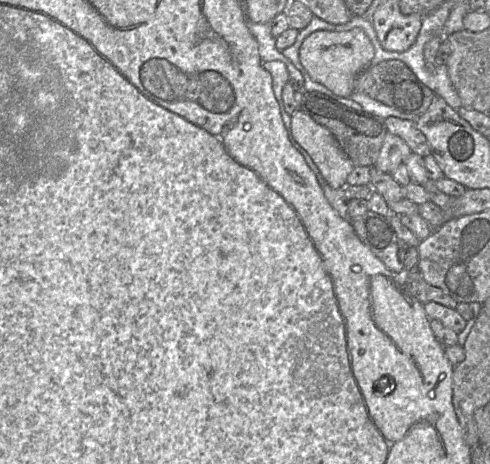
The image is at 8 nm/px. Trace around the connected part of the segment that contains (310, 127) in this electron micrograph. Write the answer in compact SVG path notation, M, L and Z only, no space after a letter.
M301 110L291 117L294 139L309 154L328 185L333 189L348 185L347 178L355 165L333 134Z

